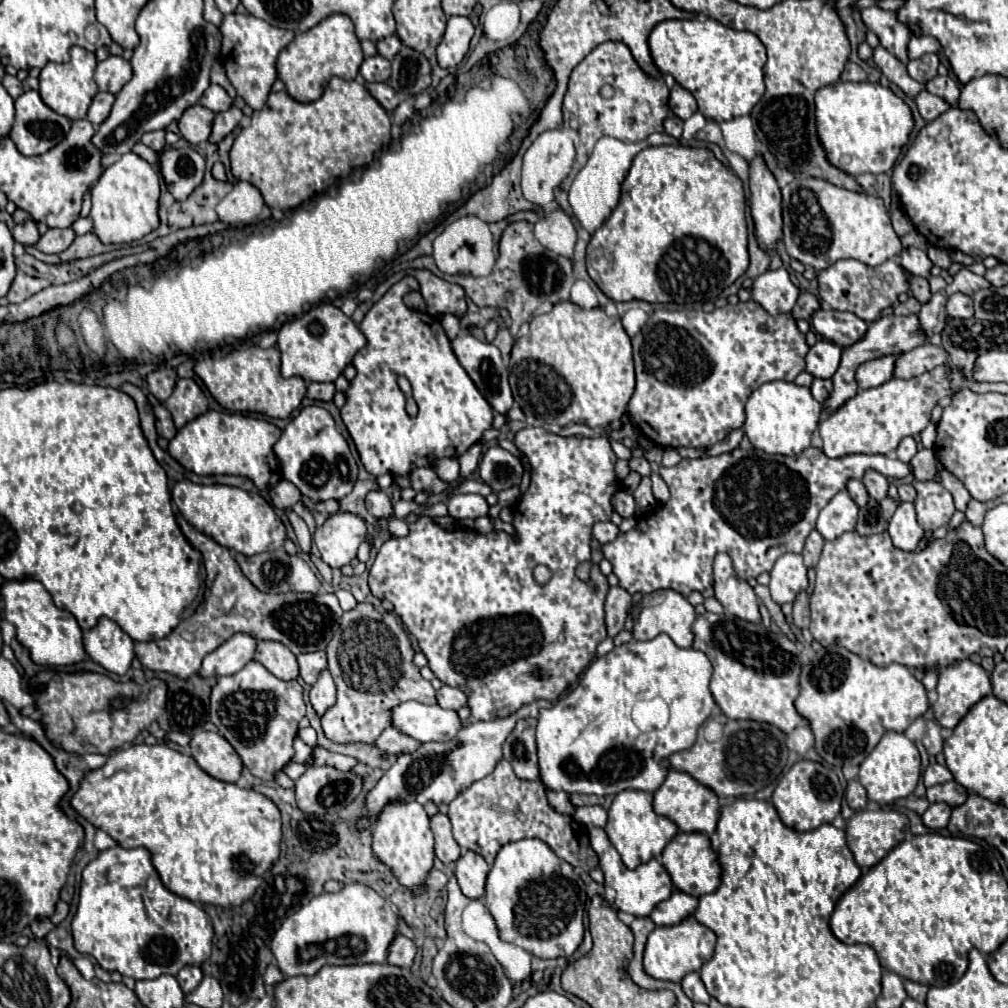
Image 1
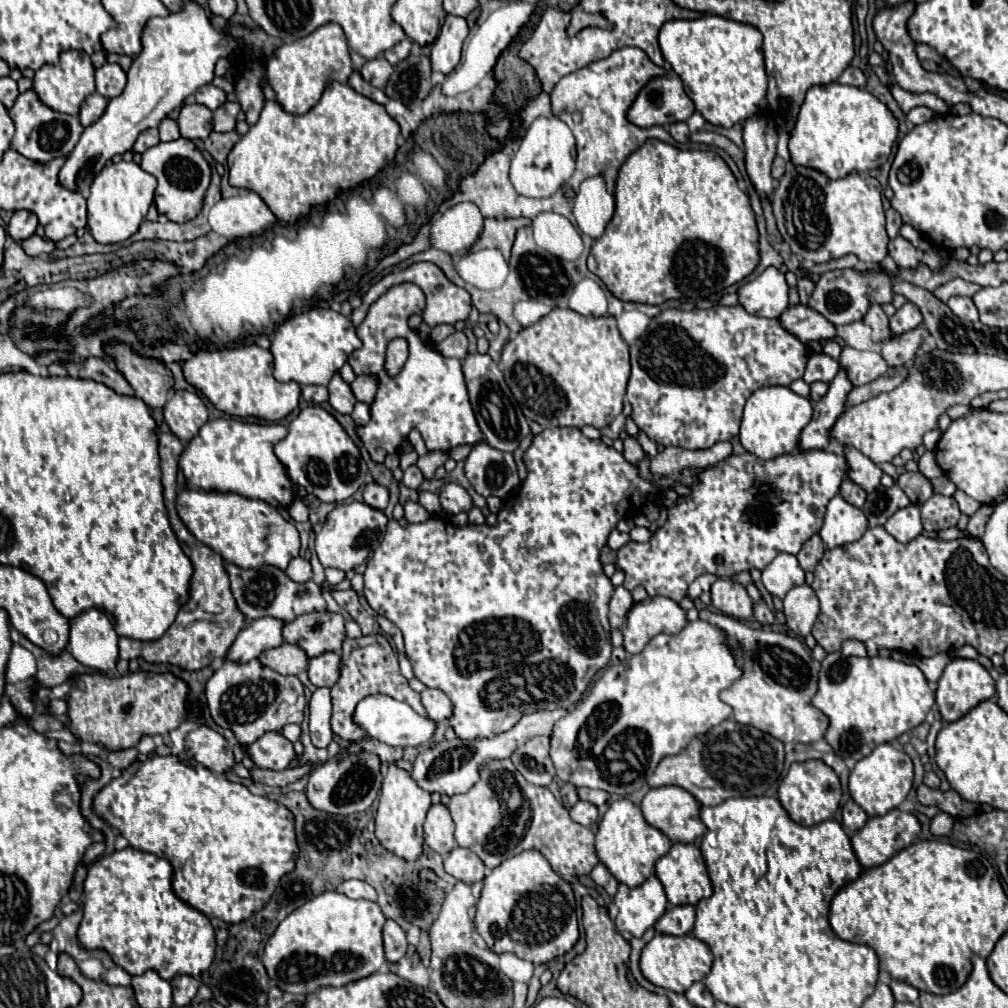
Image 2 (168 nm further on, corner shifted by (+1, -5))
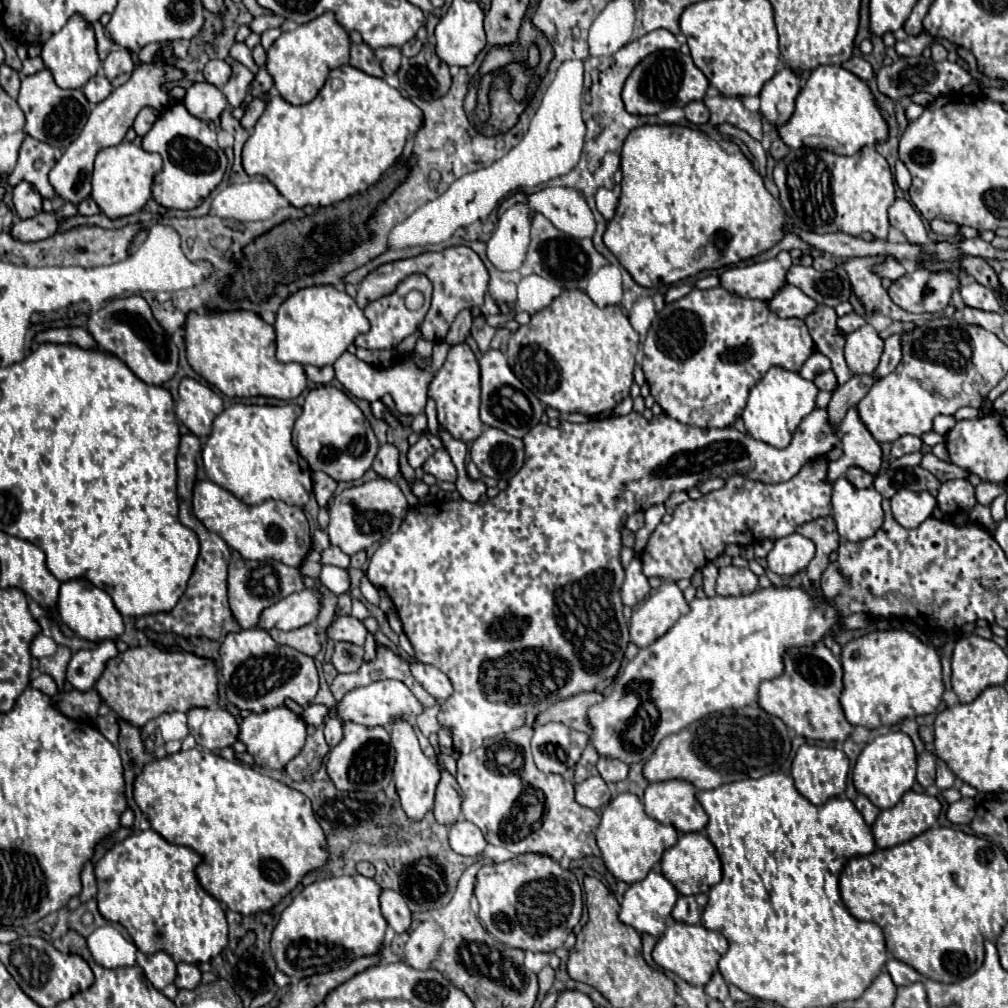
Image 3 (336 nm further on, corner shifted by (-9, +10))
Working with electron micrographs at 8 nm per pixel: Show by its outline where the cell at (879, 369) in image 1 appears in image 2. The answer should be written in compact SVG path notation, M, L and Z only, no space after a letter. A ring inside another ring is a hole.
M850 346L842 348L838 362L840 362L840 368L846 372L852 386L862 386L862 384L874 382L888 370L884 358L878 352L872 352L872 350L860 352Z

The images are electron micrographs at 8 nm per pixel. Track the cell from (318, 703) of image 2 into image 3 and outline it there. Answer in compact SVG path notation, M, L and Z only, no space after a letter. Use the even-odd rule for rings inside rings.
M330 715L326 721L324 721L324 737L328 741L330 747L338 745L340 739L342 739L342 721L336 719L334 715Z

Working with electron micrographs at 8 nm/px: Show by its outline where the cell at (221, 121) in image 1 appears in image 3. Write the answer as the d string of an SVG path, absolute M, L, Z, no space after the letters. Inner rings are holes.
M230 59L230 67L232 67L232 77L230 77L230 81L224 85L222 93L226 95L230 107L236 109L236 107L242 105L244 97L248 95L248 87L250 87L254 75L252 75L242 63L238 63L238 61L234 61L234 59Z

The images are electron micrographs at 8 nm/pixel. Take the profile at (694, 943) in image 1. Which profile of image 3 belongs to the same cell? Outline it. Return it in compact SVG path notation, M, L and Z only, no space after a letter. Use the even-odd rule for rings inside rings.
M676 921L658 939L658 943L652 951L652 957L662 969L672 971L678 977L684 977L684 981L688 981L690 985L706 985L708 979L712 977L714 969L718 967L718 959L726 951L728 951L728 941L722 933L710 931L704 925L690 925L690 923Z

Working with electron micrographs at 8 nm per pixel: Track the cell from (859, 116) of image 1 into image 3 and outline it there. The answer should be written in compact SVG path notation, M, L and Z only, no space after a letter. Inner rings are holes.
M820 65L810 73L802 93L796 97L794 115L778 129L778 135L792 149L812 147L836 155L856 155L862 147L886 143L888 123L884 121L868 83L844 67Z

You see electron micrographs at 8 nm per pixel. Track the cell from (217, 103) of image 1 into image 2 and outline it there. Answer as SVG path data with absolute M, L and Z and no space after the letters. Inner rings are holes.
M206 84L206 86L198 88L198 92L194 96L196 96L198 104L208 106L210 110L216 110L218 106L222 106L226 102L226 94L220 88L216 88L214 84Z

